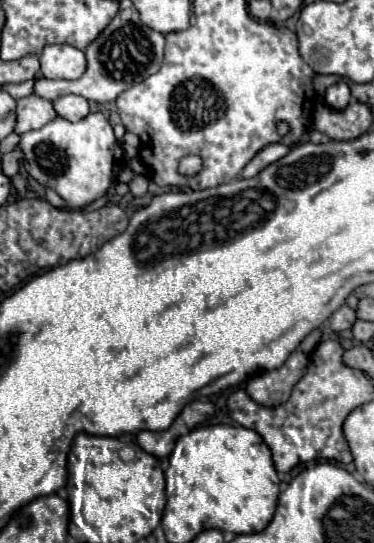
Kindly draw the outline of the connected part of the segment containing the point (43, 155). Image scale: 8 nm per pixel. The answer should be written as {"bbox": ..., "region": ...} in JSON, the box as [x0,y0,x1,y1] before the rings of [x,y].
{"bbox":[18,112,124,210],"region":[[[100,112],[88,114],[78,122],[54,118],[46,126],[22,134],[18,146],[24,154],[26,172],[42,186],[56,190],[72,210],[84,208],[102,198],[124,166],[120,142],[116,140],[108,118]]]}

